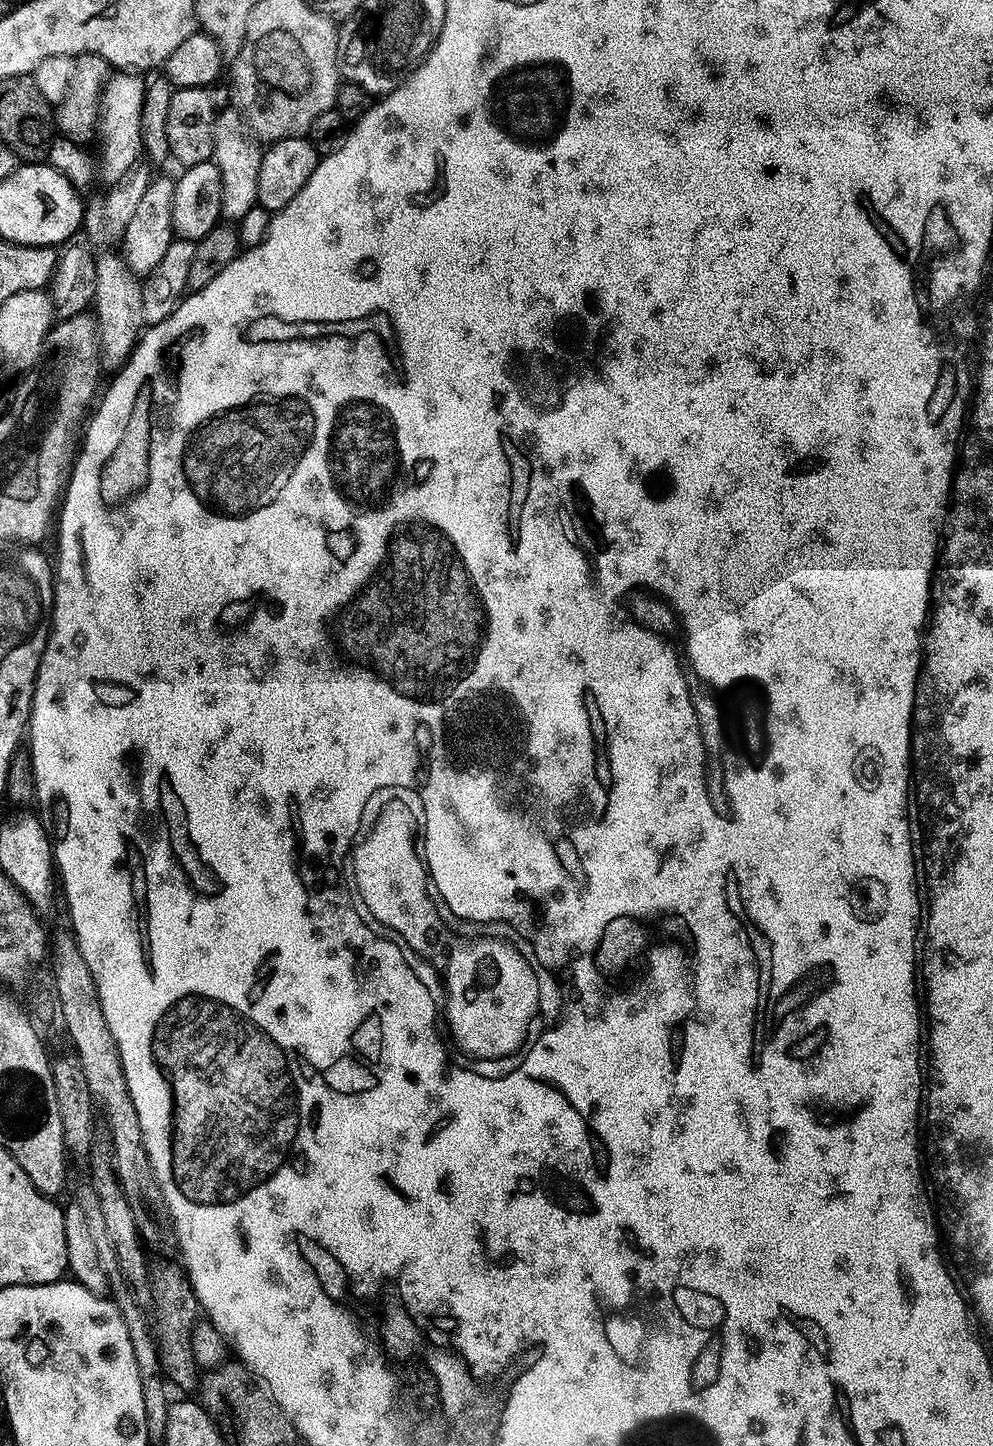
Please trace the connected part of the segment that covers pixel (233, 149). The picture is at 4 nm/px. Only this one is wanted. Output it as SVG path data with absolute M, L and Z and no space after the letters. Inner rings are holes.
M217 111L214 116L214 142L211 163L220 175L220 214L225 221L237 222L248 210L256 206L258 194L258 166L262 155L257 137L250 131L245 113Z

